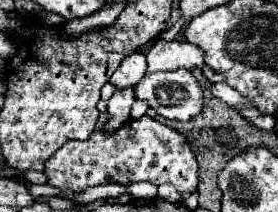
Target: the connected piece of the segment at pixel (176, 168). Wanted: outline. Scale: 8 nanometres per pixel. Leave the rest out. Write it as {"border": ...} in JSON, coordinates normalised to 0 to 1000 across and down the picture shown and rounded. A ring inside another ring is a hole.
{"border":[[[522,538],[500,566],[450,575],[399,632],[342,613],[306,670],[248,660],[248,679],[212,698],[162,764],[162,830],[176,877],[255,906],[291,906],[378,858],[543,858],[558,877],[622,868],[658,915],[709,896],[716,774],[658,632]],[[371,755],[392,802],[371,802]]]}

